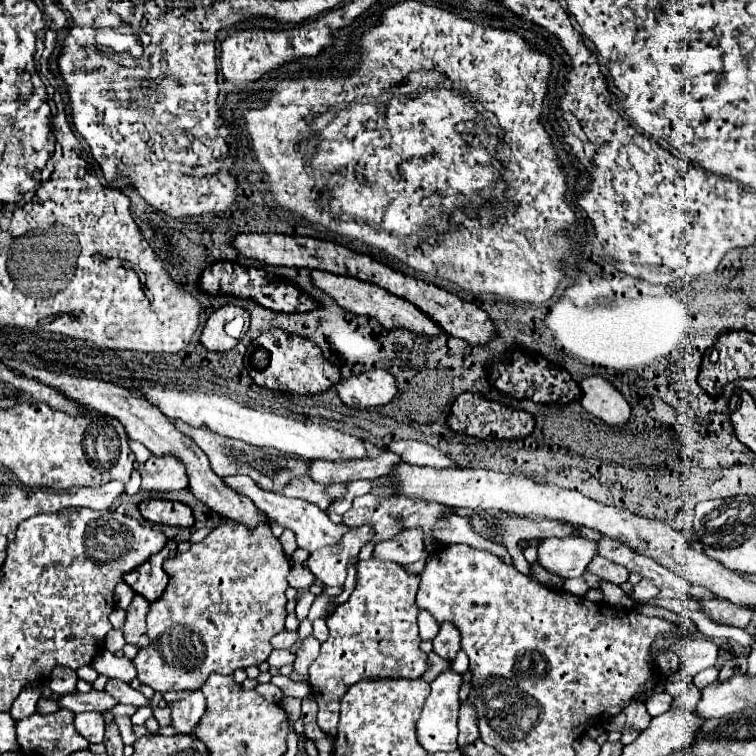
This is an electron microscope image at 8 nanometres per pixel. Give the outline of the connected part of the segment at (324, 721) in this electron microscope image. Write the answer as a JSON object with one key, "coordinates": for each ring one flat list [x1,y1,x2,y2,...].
{"coordinates":[[360,560,358,562,358,582,356,590,344,602,334,610,332,616,328,616,328,628,330,636,320,646,318,658,308,668,308,682,312,684,312,696,318,702,318,726,328,736,336,736,338,732,338,710,340,700,348,692,352,684,358,680,376,680,376,678,420,678,428,670,426,654,420,650,420,636,418,636,418,606,416,606,416,592,418,592,420,578,408,574,400,564,396,562,384,562,384,560]]}

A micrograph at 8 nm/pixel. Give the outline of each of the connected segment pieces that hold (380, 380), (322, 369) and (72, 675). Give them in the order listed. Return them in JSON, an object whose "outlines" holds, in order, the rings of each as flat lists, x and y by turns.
{"outlines":[[[370,370,350,376,348,380,340,380,334,388,348,406,384,406,396,394,396,380,386,370]],[[272,328,272,330,262,332,256,338,256,344,270,352,270,364,260,372,262,376,256,378,256,382,260,386,296,392,296,394,318,394,318,392,332,388,340,380,340,370,324,358,322,350,312,340,308,340,300,334]],[[58,668,50,676,48,686,56,694,74,694,76,692,76,672,70,668]]]}

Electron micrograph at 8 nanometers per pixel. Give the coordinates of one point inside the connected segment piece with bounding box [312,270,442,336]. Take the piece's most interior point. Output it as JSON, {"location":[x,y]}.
{"location":[360,298]}

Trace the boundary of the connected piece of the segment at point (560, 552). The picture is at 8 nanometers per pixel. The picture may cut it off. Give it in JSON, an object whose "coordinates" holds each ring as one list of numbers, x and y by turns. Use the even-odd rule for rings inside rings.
{"coordinates":[[580,536,546,538,538,546,538,562,562,578,578,578,598,554,598,544]]}

